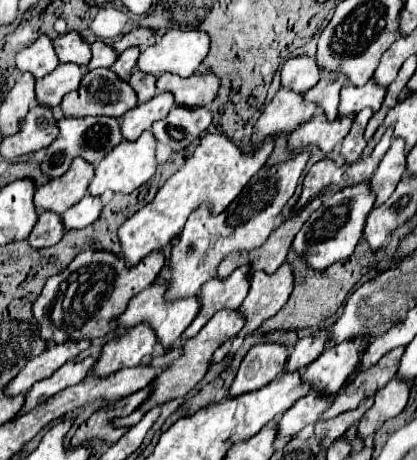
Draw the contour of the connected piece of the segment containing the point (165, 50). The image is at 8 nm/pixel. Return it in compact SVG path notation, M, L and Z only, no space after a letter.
M168 29L154 45L146 47L138 57L138 67L144 73L162 75L176 73L182 77L192 75L210 51L210 35L204 31Z

